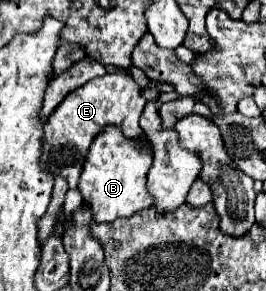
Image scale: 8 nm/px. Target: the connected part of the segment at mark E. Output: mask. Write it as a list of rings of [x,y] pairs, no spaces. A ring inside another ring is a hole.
[[[115,71],[103,77],[95,77],[83,87],[71,91],[63,103],[53,111],[45,125],[43,135],[43,153],[41,163],[53,175],[63,175],[69,183],[69,189],[75,189],[79,175],[93,139],[107,125],[117,125],[127,137],[139,137],[143,131],[139,127],[139,117],[145,107],[145,97],[141,95],[139,85],[131,79],[129,73]]]

